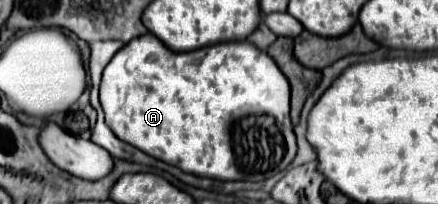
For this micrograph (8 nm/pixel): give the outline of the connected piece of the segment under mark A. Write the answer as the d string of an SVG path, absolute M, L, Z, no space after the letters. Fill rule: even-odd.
M153 34L133 38L103 70L101 106L105 122L117 138L197 176L263 182L285 170L297 152L289 118L289 82L273 58L247 40L221 42L195 52L173 52ZM197 56L201 62L193 64Z

